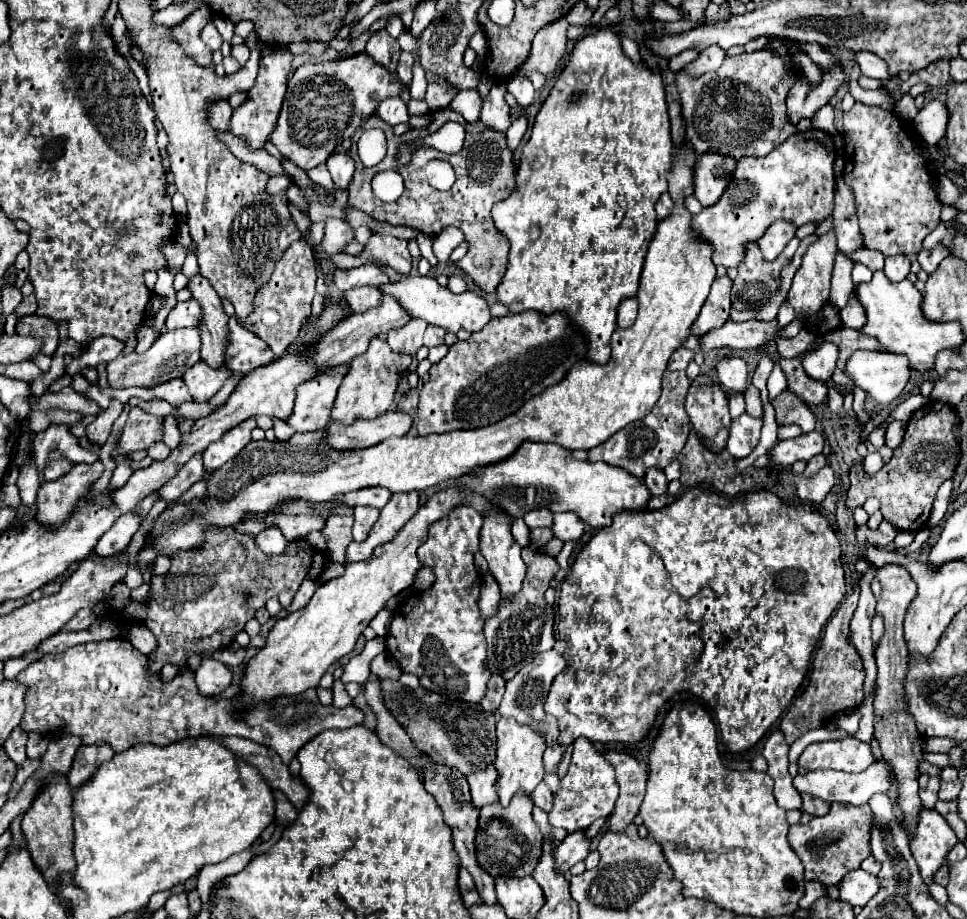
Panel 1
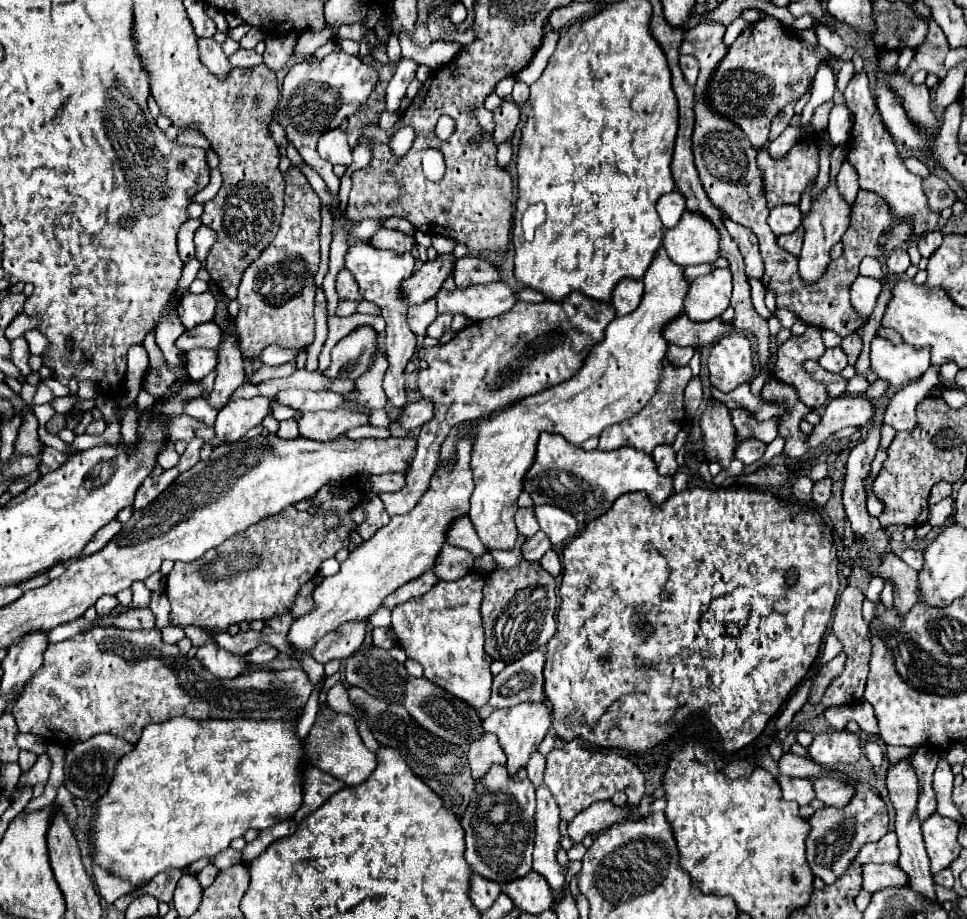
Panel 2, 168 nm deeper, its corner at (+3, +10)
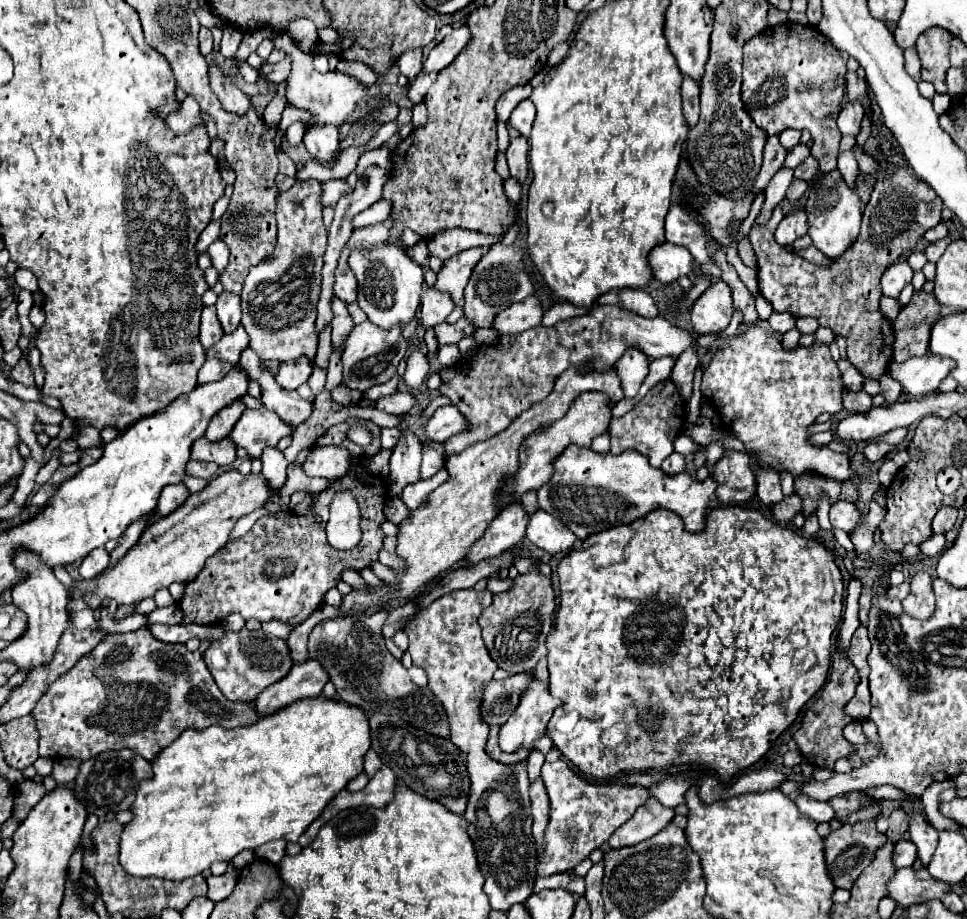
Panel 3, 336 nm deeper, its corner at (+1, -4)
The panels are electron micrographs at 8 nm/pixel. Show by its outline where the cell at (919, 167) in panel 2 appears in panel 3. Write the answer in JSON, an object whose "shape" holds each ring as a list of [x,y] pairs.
{"shape":[[[855,146],[855,148],[853,148],[853,152],[855,152],[855,156],[857,156],[857,162],[859,162],[859,168],[861,168],[863,172],[879,176],[879,168],[881,168],[879,160],[875,160],[875,158],[871,158],[871,156],[867,156],[867,154],[863,154],[859,146]]]}

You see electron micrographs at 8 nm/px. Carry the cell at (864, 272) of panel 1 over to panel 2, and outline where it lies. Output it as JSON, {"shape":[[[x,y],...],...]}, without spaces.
{"shape":[[[859,274],[851,288],[851,302],[853,308],[857,308],[857,314],[871,316],[879,294],[881,294],[881,282],[877,278]]]}

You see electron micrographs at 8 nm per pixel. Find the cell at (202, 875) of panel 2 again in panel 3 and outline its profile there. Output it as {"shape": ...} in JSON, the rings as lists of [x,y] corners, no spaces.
{"shape":[[[229,870],[221,876],[211,876],[211,878],[207,878],[207,884],[209,884],[207,898],[213,902],[221,902],[233,892],[233,888],[237,884],[237,870]]]}

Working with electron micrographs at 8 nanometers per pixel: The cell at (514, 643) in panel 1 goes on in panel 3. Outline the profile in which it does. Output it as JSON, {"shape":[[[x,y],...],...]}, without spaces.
{"shape":[[[541,572],[517,576],[509,590],[493,594],[493,604],[479,616],[479,626],[483,628],[485,646],[499,668],[507,670],[509,674],[531,672],[535,664],[547,656],[545,638],[553,628],[553,612],[555,592],[551,588],[551,580]]]}

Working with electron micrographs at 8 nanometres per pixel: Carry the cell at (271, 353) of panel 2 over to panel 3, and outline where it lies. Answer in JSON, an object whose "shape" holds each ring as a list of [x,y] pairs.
{"shape":[[[291,360],[287,364],[281,364],[279,374],[277,374],[277,384],[283,386],[285,390],[297,390],[301,384],[309,380],[313,372],[313,360]]]}

